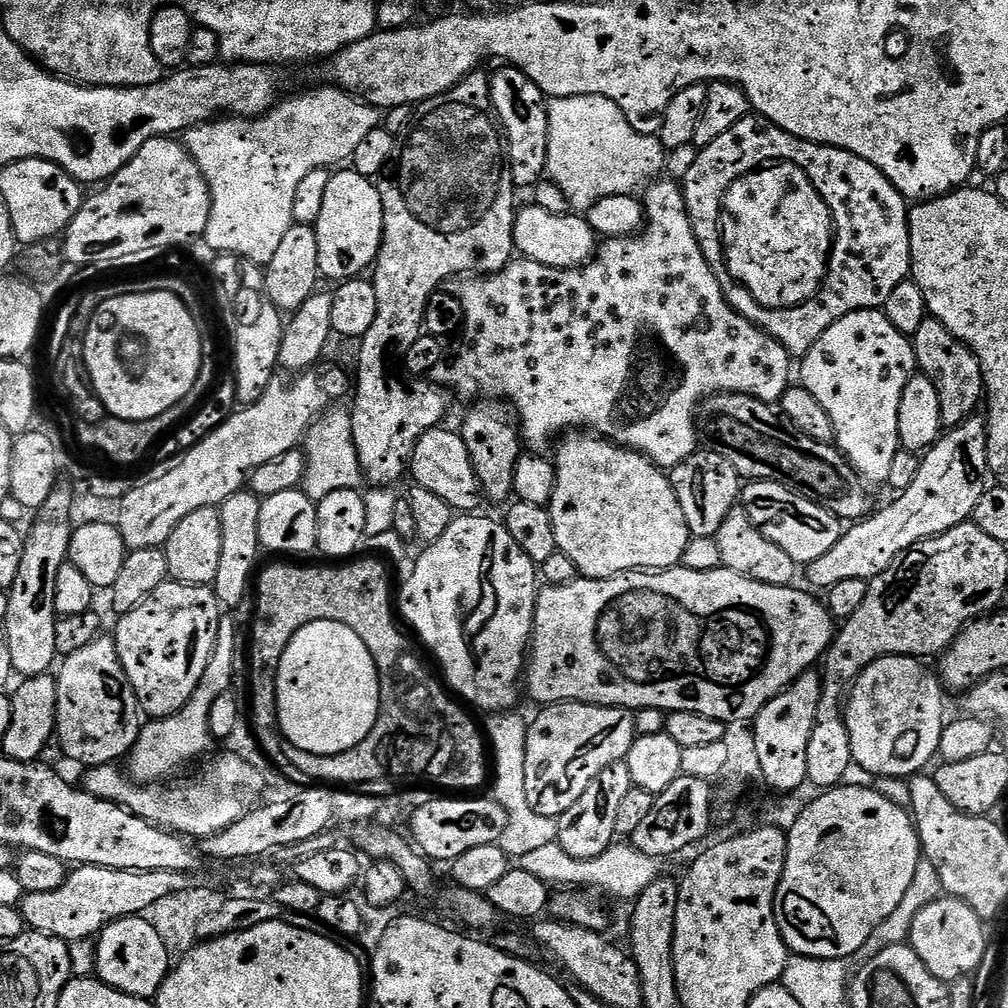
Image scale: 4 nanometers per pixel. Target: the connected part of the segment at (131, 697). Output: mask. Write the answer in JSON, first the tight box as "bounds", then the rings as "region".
{"bounds":[55,634,142,766],"region":[[[102,634],[94,642],[90,642],[90,646],[86,646],[83,650],[78,650],[78,654],[70,654],[63,657],[60,672],[56,676],[56,731],[55,735],[60,736],[60,744],[64,747],[64,752],[72,760],[77,760],[83,766],[95,766],[98,764],[116,764],[123,761],[125,757],[131,753],[136,746],[136,739],[142,727],[142,709],[136,691],[130,686],[130,682],[126,678],[126,670],[122,670],[122,662],[118,658],[118,650],[116,649],[116,641],[111,635]]]}

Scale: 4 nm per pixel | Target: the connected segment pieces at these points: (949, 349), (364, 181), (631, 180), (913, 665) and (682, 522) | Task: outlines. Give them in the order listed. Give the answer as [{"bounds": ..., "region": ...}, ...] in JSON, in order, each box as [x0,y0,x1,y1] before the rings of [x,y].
[{"bounds":[910,318,986,429],"region":[[[931,318],[924,320],[910,339],[919,371],[928,376],[930,382],[934,382],[934,390],[938,390],[938,406],[942,406],[942,429],[958,428],[962,422],[977,415],[979,408],[976,407],[985,403],[986,393],[982,366],[976,355],[958,338],[954,338],[954,334],[950,334],[942,322]]]},{"bounds":[314,170,384,282],"region":[[[336,170],[329,175],[322,214],[318,214],[318,222],[314,226],[318,238],[320,274],[325,281],[331,282],[363,277],[375,265],[380,243],[384,240],[381,189],[375,188],[369,177],[351,170],[340,171],[344,170]]]},{"bounds":[546,96,666,213],"region":[[[571,96],[548,100],[546,176],[566,194],[577,213],[587,213],[602,198],[639,193],[665,171],[665,159],[666,150],[660,145],[659,135],[638,134],[610,98]]]},{"bounds":[845,653,946,778],"region":[[[900,653],[890,656],[883,656],[876,659],[859,673],[856,678],[856,683],[851,687],[850,695],[845,707],[845,716],[847,718],[847,730],[850,731],[850,744],[853,763],[864,771],[874,774],[873,777],[902,777],[910,778],[918,773],[921,773],[923,768],[932,758],[939,753],[940,740],[942,730],[946,723],[946,715],[944,716],[944,687],[940,678],[932,671],[932,673],[923,665],[917,657],[904,656]]]},{"bounds":[547,434,690,580],"region":[[[595,434],[581,436],[581,440],[562,441],[554,455],[556,489],[547,510],[554,522],[558,551],[574,562],[581,577],[590,580],[605,580],[623,572],[677,567],[686,554],[690,533],[669,473],[641,452],[622,448]]]}]

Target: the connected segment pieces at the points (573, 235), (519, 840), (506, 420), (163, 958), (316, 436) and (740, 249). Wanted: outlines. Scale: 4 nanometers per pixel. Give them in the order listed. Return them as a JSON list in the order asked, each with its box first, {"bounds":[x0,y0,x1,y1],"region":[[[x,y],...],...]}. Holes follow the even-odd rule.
[{"bounds":[514,202,598,268],"region":[[[534,202],[521,207],[514,222],[516,252],[525,260],[542,262],[551,268],[582,268],[593,259],[598,247],[595,230],[580,214],[549,214]]]},{"bounds":[486,714,558,858],"region":[[[492,714],[488,719],[486,736],[490,741],[490,752],[496,755],[496,781],[492,784],[491,795],[503,806],[508,815],[508,825],[502,834],[499,846],[510,858],[518,858],[522,854],[531,854],[542,846],[556,843],[558,826],[550,816],[543,816],[530,810],[530,802],[526,802],[526,734],[528,724],[516,714]]]},{"bounds":[458,402,522,500],"region":[[[480,402],[464,416],[464,425],[458,428],[460,437],[470,450],[470,462],[474,462],[474,474],[482,486],[485,497],[491,500],[504,500],[514,493],[514,470],[522,455],[522,437],[513,413],[503,408],[500,402]]]},{"bounds":[95,915,170,1000],"region":[[[143,915],[124,916],[105,926],[99,933],[96,945],[95,975],[103,984],[114,990],[137,996],[143,1000],[152,1000],[170,971],[170,953],[158,930],[146,922]]]},{"bounds":[302,410,365,502],"region":[[[329,410],[308,430],[302,441],[302,451],[308,460],[308,469],[304,475],[302,491],[313,502],[326,498],[333,490],[359,489],[365,483],[364,472],[360,469],[358,454],[354,446],[354,430],[352,429],[352,413]]]},{"bounds":[722,161,838,309],"region":[[[779,161],[767,165],[755,172],[747,172],[738,182],[730,186],[724,196],[724,210],[722,225],[724,224],[724,260],[728,263],[728,272],[735,283],[743,286],[762,306],[770,309],[793,308],[809,300],[821,284],[826,284],[826,272],[834,264],[834,254],[838,250],[838,218],[834,206],[828,202],[826,196],[818,194],[810,177],[801,167],[788,161]],[[788,262],[790,280],[786,286],[776,294],[762,298],[762,284],[760,284],[760,266],[766,266],[768,272],[774,266]]]}]

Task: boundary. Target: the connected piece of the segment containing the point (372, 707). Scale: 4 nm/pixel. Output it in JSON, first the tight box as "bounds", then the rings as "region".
{"bounds":[276,622,381,756],"region":[[[310,622],[310,626],[302,626],[302,630],[290,638],[276,677],[280,731],[284,733],[285,741],[298,750],[319,756],[342,754],[366,739],[378,719],[381,708],[380,671],[374,658],[370,658],[370,650],[362,638],[350,630],[350,626],[338,622]]]}

